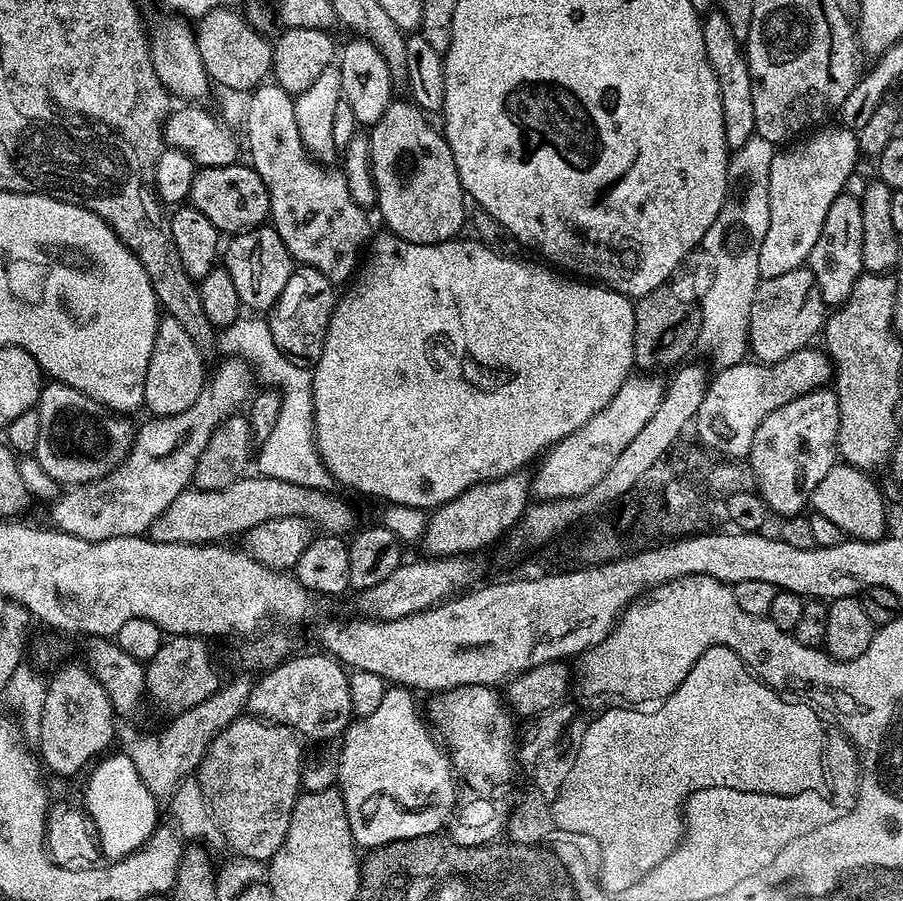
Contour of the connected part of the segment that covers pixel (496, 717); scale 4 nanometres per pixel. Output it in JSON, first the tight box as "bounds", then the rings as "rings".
{"bounds":[426,684,518,796],"rings":[[[479,684],[458,686],[427,697],[426,716],[431,727],[442,737],[459,775],[468,772],[468,776],[472,776],[472,788],[476,788],[480,796],[492,796],[492,784],[488,784],[488,772],[492,772],[492,752],[508,752],[508,744],[518,744],[518,734],[512,725],[513,713],[505,697],[496,692],[499,691],[495,687]]]}

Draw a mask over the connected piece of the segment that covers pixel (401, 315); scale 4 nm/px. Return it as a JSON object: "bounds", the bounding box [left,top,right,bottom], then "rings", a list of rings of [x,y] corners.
{"bounds":[311,235,635,509],"rings":[[[377,235],[371,241],[370,251],[355,273],[351,285],[353,288],[337,299],[326,342],[322,346],[322,358],[318,358],[311,369],[316,449],[337,485],[345,484],[364,496],[388,500],[384,502],[389,505],[438,509],[475,484],[488,483],[527,469],[528,463],[531,465],[553,444],[574,434],[578,426],[594,418],[594,414],[598,414],[598,410],[602,410],[602,406],[606,406],[606,402],[618,394],[622,382],[628,380],[634,368],[635,303],[621,292],[605,288],[599,282],[561,274],[544,262],[531,264],[528,260],[520,261],[516,256],[503,256],[475,238],[453,238],[437,244],[419,244],[403,240],[400,236],[383,235]]]}

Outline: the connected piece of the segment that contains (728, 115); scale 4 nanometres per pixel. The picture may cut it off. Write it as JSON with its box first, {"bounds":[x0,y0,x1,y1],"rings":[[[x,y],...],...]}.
{"bounds":[702,10,756,150],"rings":[[[713,10],[703,17],[702,42],[706,46],[706,58],[718,78],[718,98],[722,98],[722,126],[726,126],[726,142],[729,149],[735,150],[746,146],[751,136],[756,135],[754,126],[754,90],[748,69],[748,57],[742,42],[734,38],[730,22],[718,10]]]}

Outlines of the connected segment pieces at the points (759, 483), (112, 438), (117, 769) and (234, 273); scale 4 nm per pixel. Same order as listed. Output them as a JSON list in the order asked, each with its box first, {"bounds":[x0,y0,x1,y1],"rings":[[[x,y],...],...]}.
[{"bounds":[746,386,838,518],"rings":[[[828,386],[802,394],[762,418],[746,460],[756,479],[755,491],[768,505],[769,513],[787,518],[799,516],[809,507],[814,486],[838,463],[838,430],[838,398]]]},{"bounds":[34,382,133,486],"rings":[[[48,382],[41,387],[38,411],[42,418],[42,431],[38,433],[38,446],[34,453],[35,463],[50,478],[54,478],[62,486],[89,484],[92,480],[110,474],[119,464],[127,460],[132,449],[133,433],[116,432],[120,428],[121,417],[108,408],[103,408],[94,398],[74,390],[70,384]]]},{"bounds":[82,752,159,862],"rings":[[[123,752],[105,755],[90,771],[82,795],[100,852],[115,862],[127,859],[147,843],[159,827],[158,798],[142,782],[136,764]]]},{"bounds":[222,226,294,314],"rings":[[[261,226],[251,228],[249,232],[238,232],[227,241],[226,247],[222,252],[223,267],[228,269],[230,279],[234,281],[234,286],[238,289],[238,298],[245,309],[251,310],[256,314],[267,314],[272,311],[272,307],[278,302],[282,294],[282,289],[286,287],[286,282],[290,282],[290,274],[294,267],[294,261],[290,250],[286,250],[286,242],[278,238],[275,228],[271,226]]]}]

